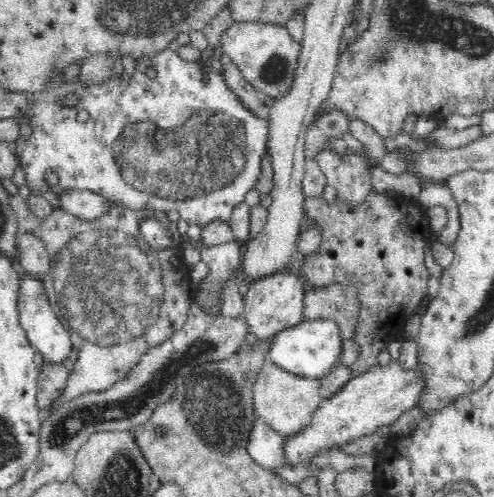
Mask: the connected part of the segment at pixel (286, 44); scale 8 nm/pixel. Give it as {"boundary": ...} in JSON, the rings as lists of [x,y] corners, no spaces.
{"boundary":[[[278,21],[234,22],[221,37],[222,51],[236,64],[245,80],[259,93],[271,99],[283,98],[291,92],[298,67],[302,43],[295,42],[285,24]]]}

